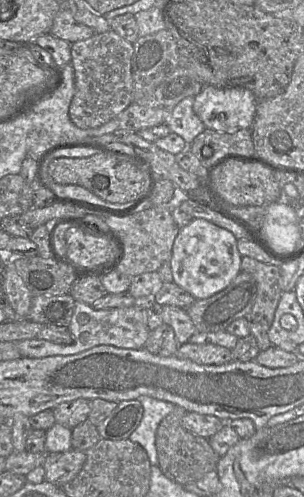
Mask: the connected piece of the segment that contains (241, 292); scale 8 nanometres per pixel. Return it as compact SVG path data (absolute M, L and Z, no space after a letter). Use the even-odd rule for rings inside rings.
M240 271L226 288L208 298L195 300L186 311L197 332L225 331L235 320L248 317L256 294L255 278Z

